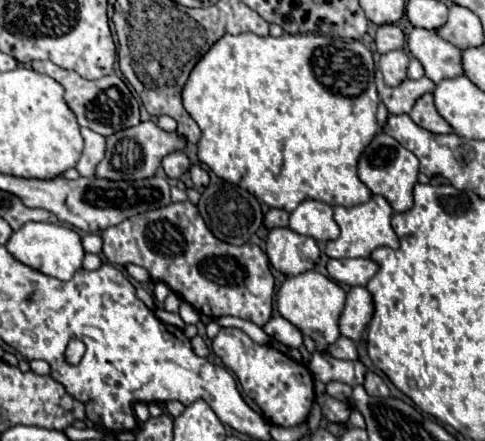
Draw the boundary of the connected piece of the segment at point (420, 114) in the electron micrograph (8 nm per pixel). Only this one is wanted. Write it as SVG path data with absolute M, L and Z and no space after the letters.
M424 94L422 98L416 100L414 108L410 110L410 118L418 126L422 126L434 134L450 134L452 132L452 126L438 114L432 94Z

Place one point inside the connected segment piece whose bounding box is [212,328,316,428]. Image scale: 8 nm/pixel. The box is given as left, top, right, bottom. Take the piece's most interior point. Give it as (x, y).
(284, 389)

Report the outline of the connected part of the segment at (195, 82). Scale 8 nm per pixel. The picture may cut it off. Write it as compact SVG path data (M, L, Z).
M250 32L238 34L238 36L222 36L194 66L190 78L184 86L182 100L184 100L184 108L190 112L190 116L196 120L196 124L202 130L202 138L198 142L200 162L204 162L218 178L222 178L226 182L232 182L232 184L242 182L242 188L252 192L258 200L262 200L270 208L282 208L286 212L292 212L302 200L308 200L308 198L326 202L330 206L356 206L356 204L368 202L372 198L372 192L368 190L368 186L364 182L360 182L360 178L356 174L356 166L358 166L358 158L360 158L362 150L370 144L370 140L378 132L376 112L380 102L376 84L374 84L372 52L362 42L358 42L358 40L346 42L340 38L314 33L284 33L280 38L272 38L272 36L262 38L262 36L256 36Z

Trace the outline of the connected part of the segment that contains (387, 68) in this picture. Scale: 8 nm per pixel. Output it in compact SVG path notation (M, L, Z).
M392 50L380 58L380 70L384 74L384 82L388 86L396 86L406 80L406 70L408 70L408 54L404 50Z

